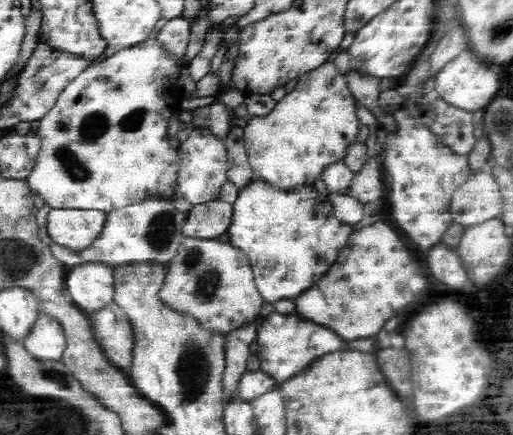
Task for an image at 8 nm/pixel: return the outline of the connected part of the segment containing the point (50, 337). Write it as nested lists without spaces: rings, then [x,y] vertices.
[[[38,312],[36,322],[23,339],[26,351],[38,360],[61,360],[66,348],[66,337],[57,318]]]

